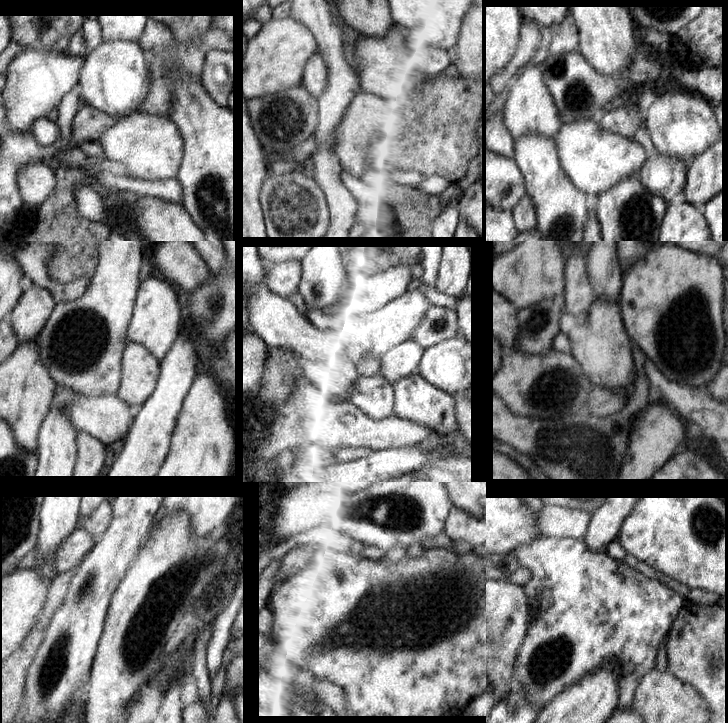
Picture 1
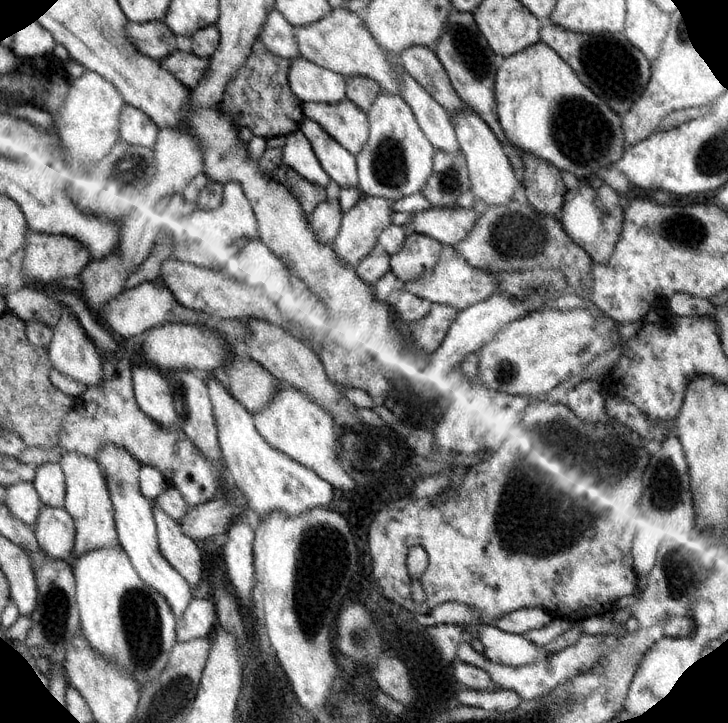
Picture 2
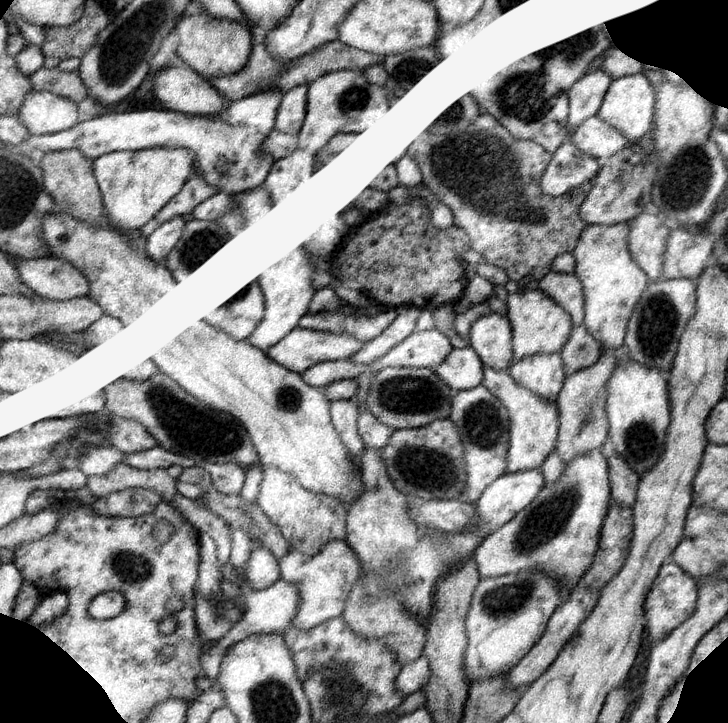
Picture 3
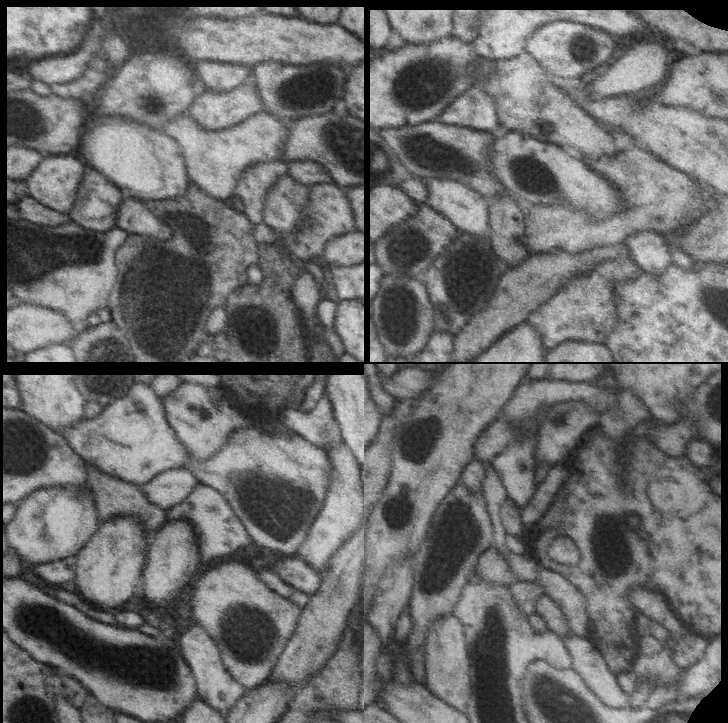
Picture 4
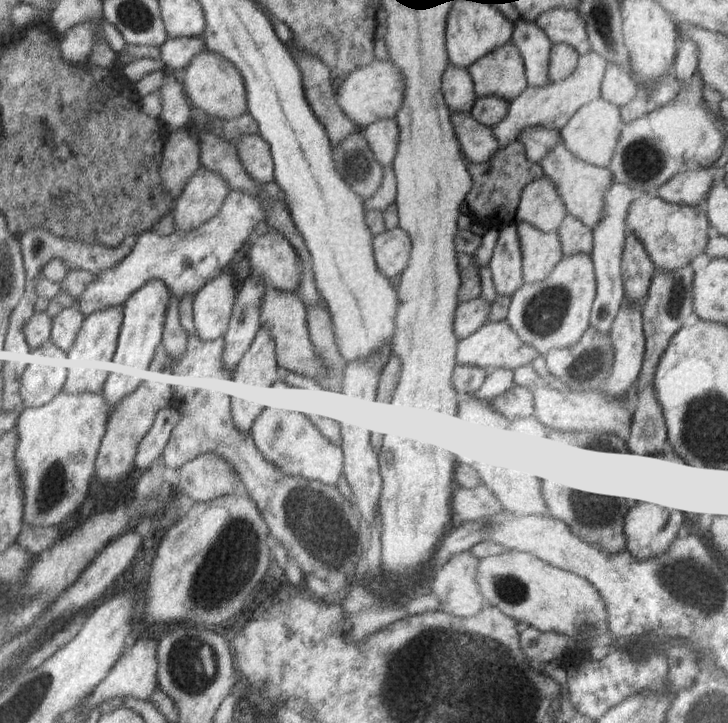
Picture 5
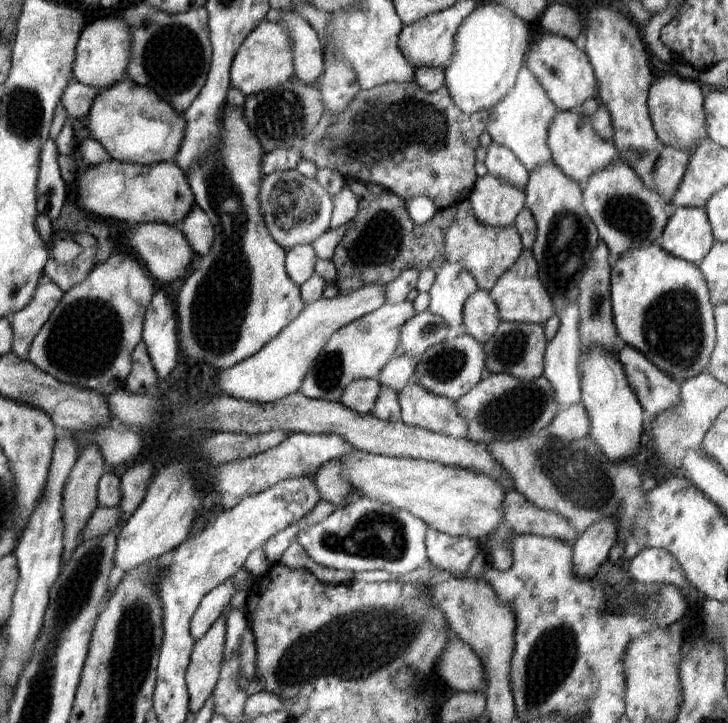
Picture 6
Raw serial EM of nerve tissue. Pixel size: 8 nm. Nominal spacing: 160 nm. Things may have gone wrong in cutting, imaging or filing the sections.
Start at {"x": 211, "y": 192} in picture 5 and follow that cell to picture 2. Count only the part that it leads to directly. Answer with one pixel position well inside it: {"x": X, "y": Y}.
{"x": 73, "y": 353}

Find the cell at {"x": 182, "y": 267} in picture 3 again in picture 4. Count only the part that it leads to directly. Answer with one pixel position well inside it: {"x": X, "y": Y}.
{"x": 343, "y": 512}

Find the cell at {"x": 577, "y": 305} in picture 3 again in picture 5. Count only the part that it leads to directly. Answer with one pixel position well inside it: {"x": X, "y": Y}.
{"x": 539, "y": 142}

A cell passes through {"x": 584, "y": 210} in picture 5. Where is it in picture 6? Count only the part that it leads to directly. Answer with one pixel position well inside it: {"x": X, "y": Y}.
{"x": 567, "y": 238}

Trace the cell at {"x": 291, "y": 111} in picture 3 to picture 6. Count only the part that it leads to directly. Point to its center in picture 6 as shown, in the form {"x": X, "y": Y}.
{"x": 198, "y": 228}

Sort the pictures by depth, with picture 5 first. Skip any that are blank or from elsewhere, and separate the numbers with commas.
5, 2, 1, 6, 4, 3

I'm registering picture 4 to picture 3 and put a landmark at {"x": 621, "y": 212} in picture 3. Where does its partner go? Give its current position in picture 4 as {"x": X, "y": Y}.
{"x": 178, "y": 163}

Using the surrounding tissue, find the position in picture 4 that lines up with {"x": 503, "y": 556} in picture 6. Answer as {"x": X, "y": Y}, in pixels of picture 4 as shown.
{"x": 601, "y": 310}

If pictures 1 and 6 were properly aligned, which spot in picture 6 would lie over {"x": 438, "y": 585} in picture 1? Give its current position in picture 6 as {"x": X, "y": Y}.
{"x": 419, "y": 601}

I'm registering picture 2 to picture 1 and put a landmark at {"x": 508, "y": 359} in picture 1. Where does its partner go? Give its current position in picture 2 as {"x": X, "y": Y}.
{"x": 441, "y": 248}

